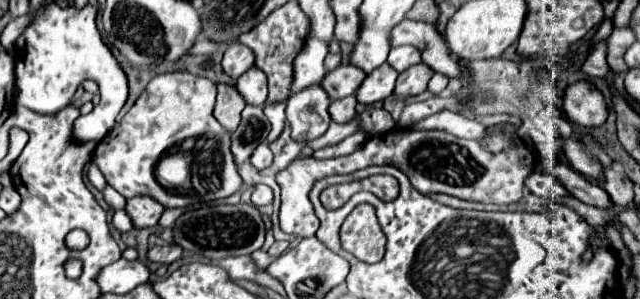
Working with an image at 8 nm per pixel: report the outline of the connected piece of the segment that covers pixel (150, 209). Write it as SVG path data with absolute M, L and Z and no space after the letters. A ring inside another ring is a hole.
M143 195L143 197L135 197L135 199L127 199L127 205L125 205L127 213L131 215L133 223L137 229L141 227L153 227L159 223L165 207L155 203L155 199Z

